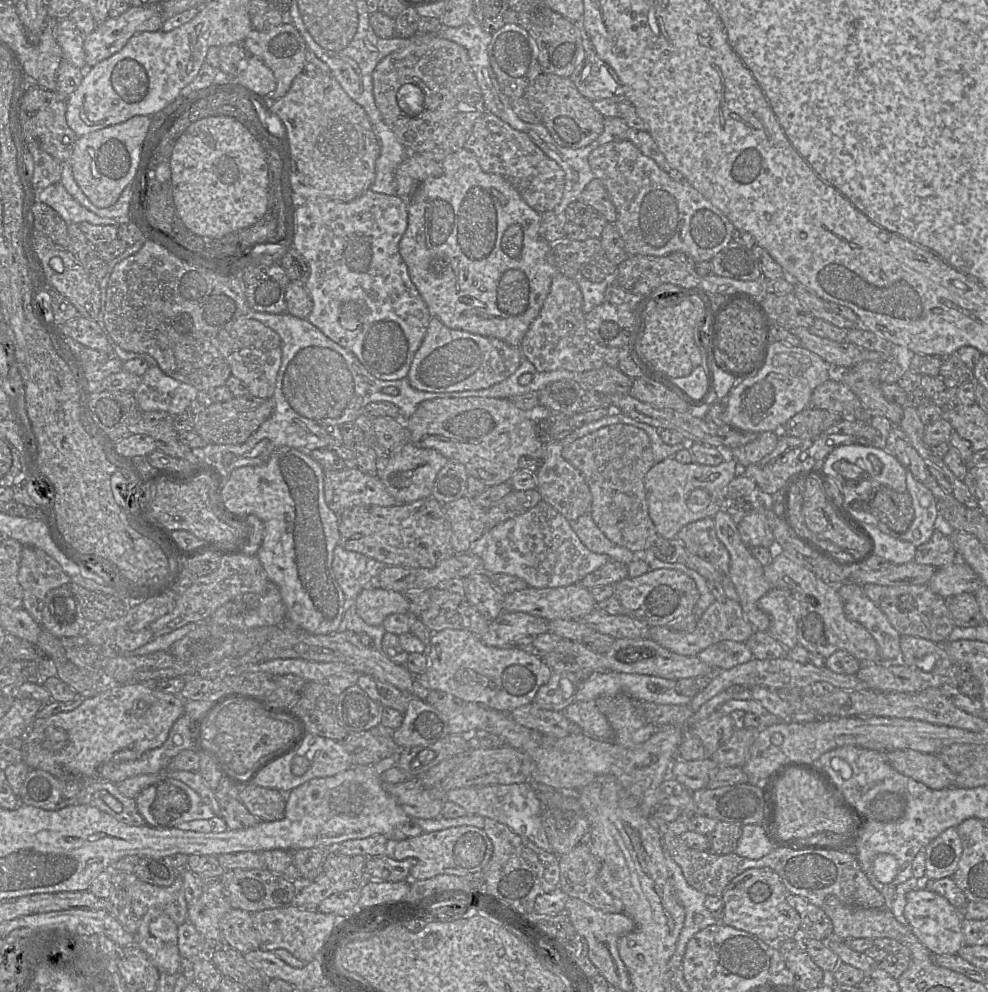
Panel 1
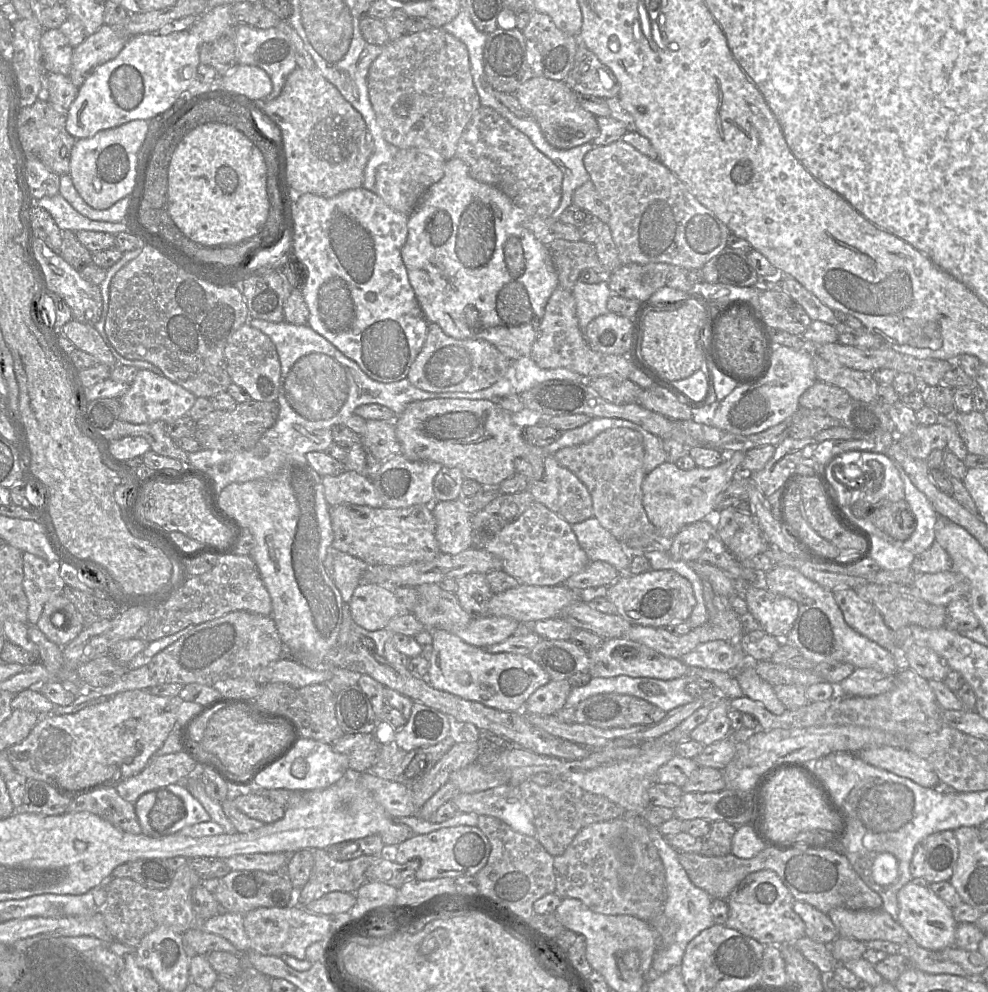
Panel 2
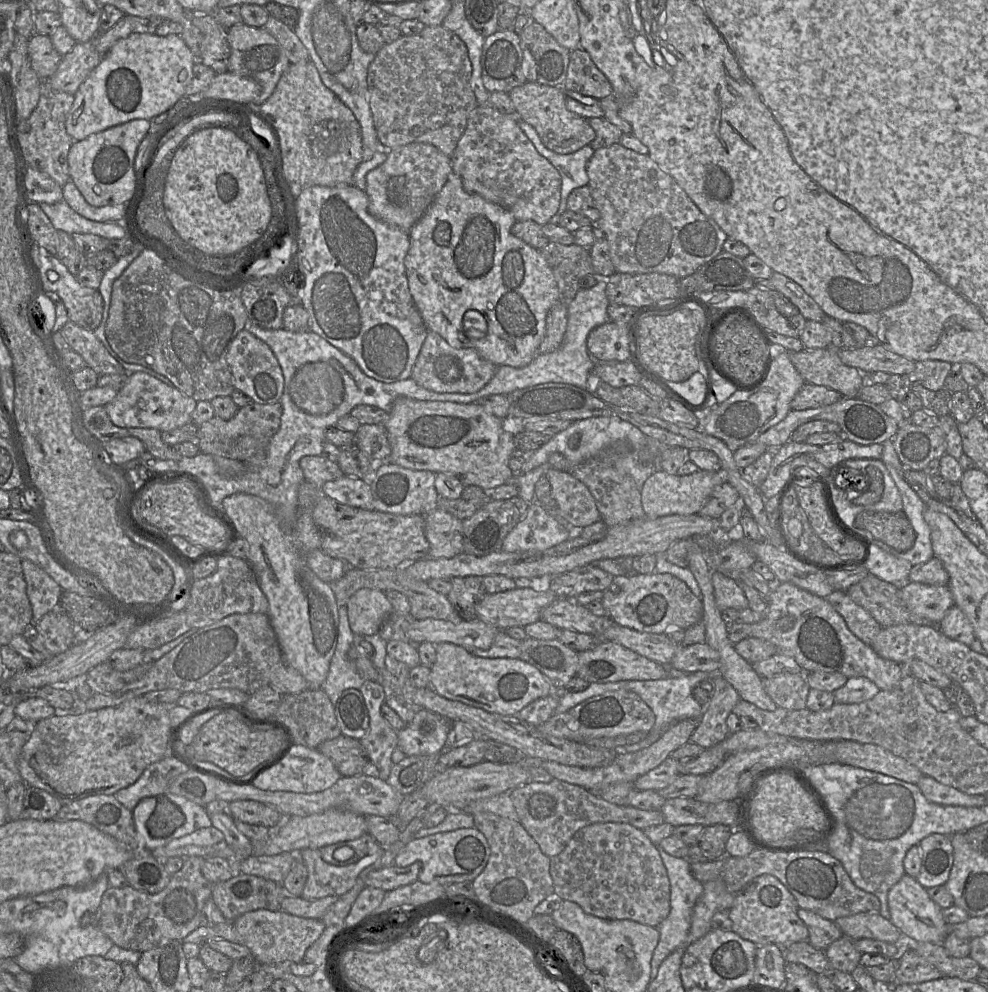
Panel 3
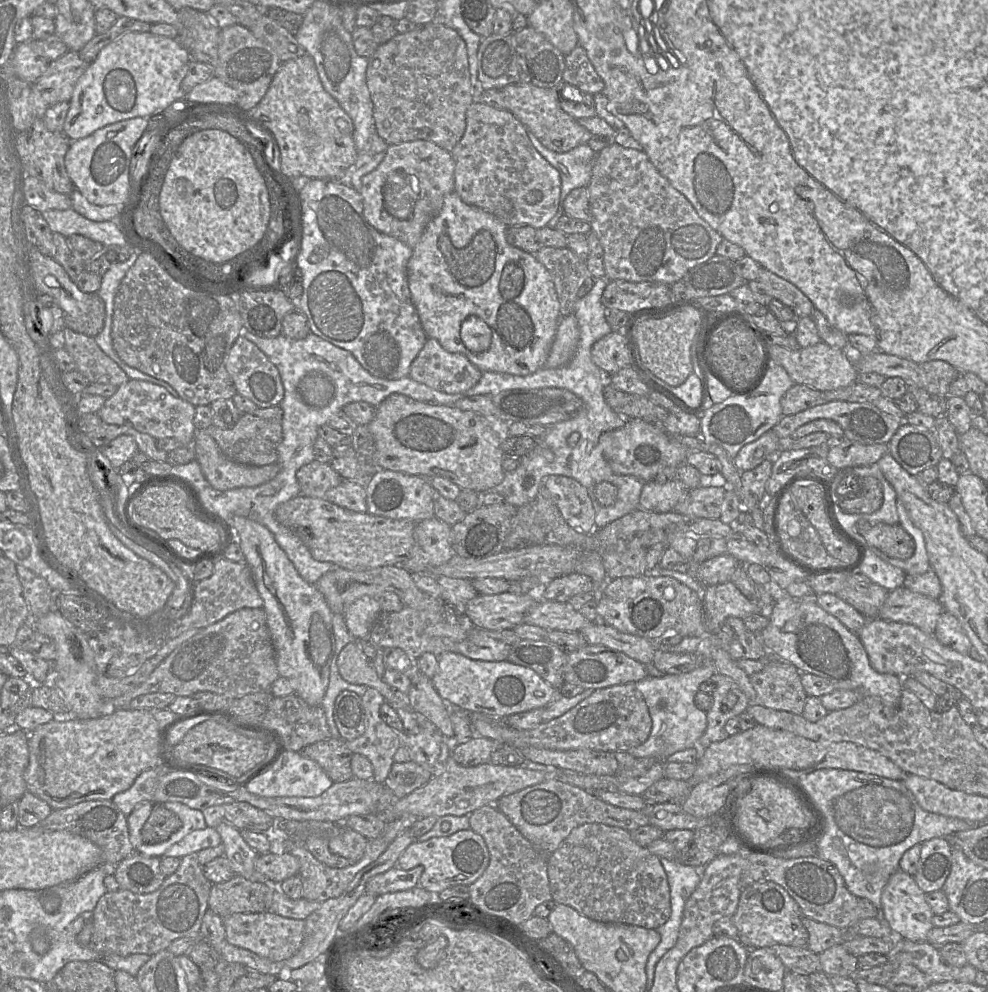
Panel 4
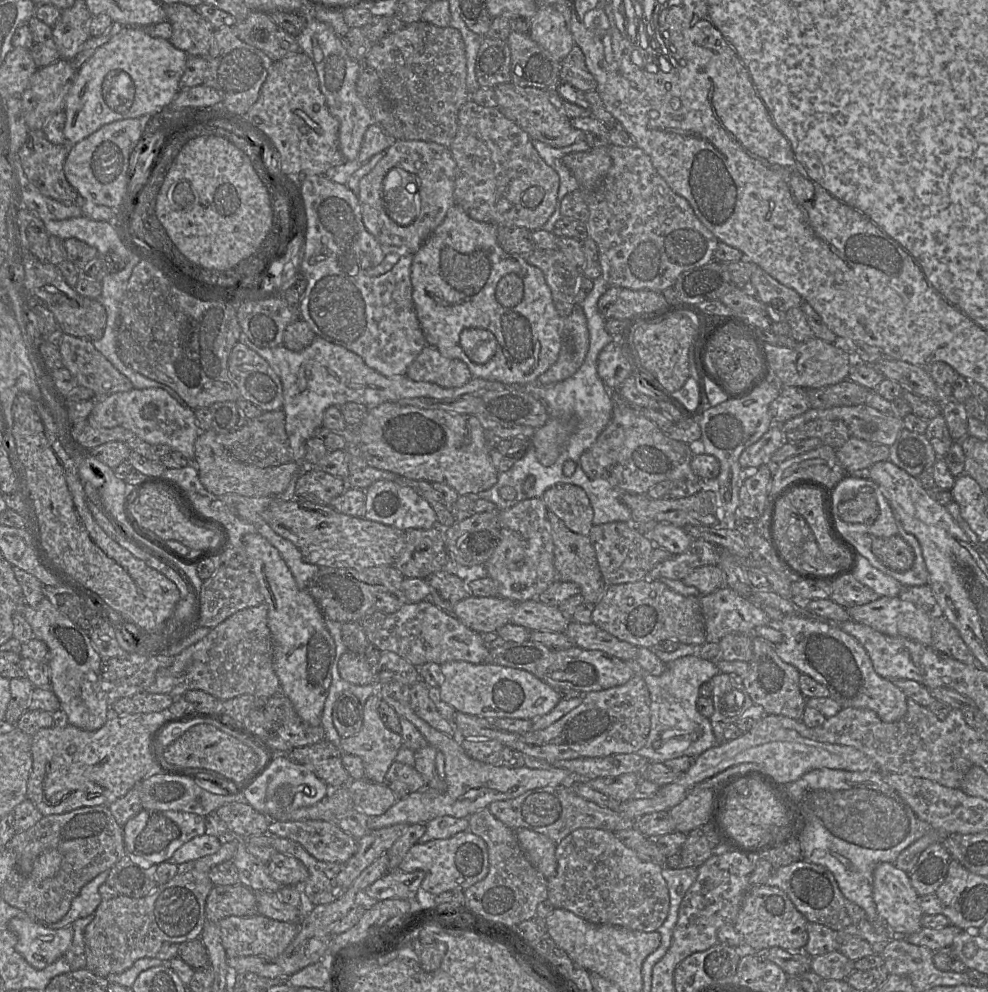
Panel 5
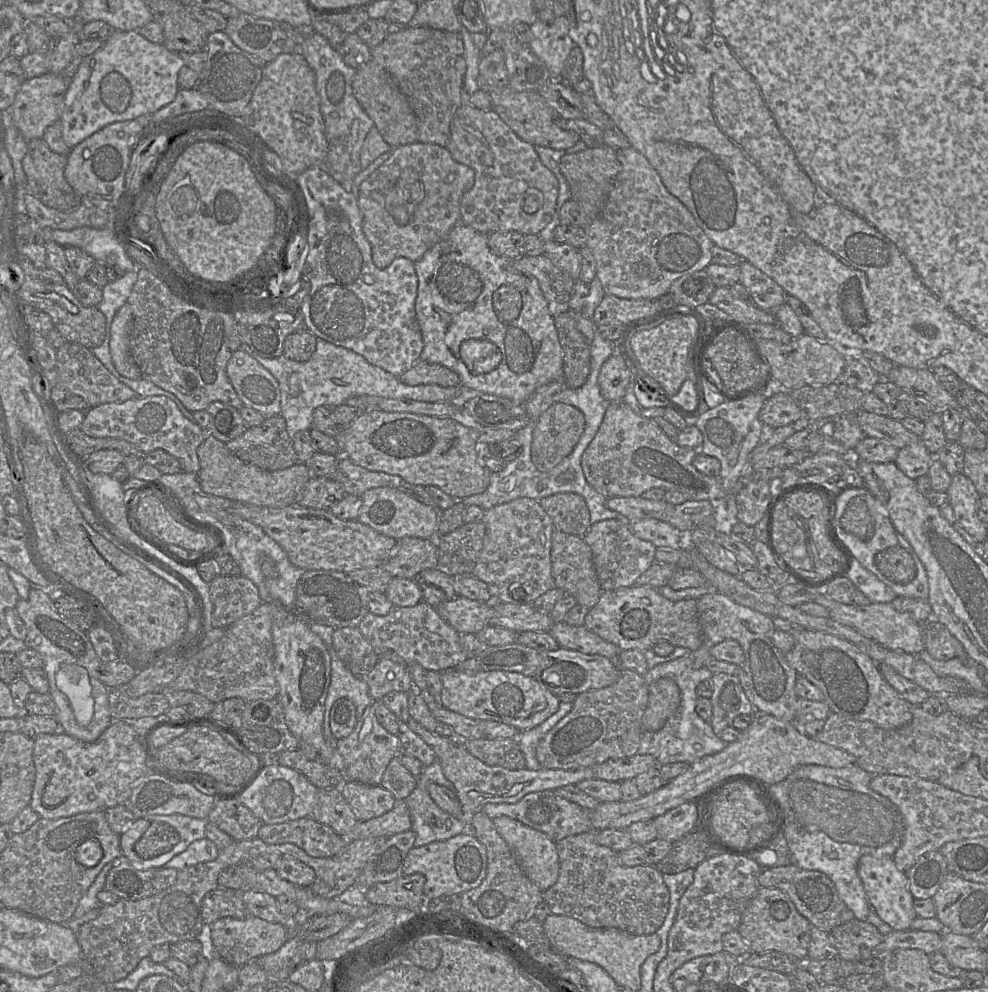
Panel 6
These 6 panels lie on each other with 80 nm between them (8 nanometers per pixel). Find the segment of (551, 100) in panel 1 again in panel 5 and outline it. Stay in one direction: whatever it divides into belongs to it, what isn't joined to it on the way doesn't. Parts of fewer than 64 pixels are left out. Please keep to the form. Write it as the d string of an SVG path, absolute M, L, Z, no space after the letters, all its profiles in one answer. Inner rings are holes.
M512 82L499 84L493 89L497 97L496 107L499 111L523 129L530 138L553 148L563 148L585 141L585 133L574 128L570 123L571 119L550 102L547 90L535 87L520 87Z

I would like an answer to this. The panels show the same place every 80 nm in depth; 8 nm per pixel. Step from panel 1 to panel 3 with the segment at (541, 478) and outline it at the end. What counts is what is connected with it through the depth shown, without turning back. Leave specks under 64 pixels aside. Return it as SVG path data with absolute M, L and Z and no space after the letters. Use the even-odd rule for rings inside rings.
M549 468L546 478L559 515L573 529L581 529L600 520L594 498L588 488L568 472Z

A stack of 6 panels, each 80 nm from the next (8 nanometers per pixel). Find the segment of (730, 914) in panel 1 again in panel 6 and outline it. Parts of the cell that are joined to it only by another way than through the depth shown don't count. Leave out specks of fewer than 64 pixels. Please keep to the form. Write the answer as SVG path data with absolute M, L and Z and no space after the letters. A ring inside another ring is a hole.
M759 887L746 905L737 931L747 943L750 953L777 951L798 961L806 961L811 926L784 892L777 888Z

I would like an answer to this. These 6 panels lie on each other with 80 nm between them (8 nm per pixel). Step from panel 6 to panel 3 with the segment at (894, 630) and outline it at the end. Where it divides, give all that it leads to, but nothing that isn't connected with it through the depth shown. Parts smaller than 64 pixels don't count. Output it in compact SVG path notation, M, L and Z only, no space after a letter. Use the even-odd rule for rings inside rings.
M907 581L900 589L910 609L929 619L934 625L938 625L947 610L954 605L948 585L934 586Z

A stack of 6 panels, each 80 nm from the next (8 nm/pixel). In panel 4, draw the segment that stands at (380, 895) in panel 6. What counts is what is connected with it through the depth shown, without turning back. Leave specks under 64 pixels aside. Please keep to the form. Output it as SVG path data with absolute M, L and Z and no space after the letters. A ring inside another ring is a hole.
M421 865L410 870L393 867L371 878L366 884L365 892L377 897L385 893L412 889L418 885L423 870Z

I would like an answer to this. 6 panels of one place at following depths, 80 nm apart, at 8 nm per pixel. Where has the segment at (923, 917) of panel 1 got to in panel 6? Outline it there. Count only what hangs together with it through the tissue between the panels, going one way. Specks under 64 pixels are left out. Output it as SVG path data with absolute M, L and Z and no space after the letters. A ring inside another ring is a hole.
M863 855L858 862L858 875L863 883L871 910L893 930L910 929L911 923L917 917L913 907L914 897L909 890L906 873L896 867L893 858Z

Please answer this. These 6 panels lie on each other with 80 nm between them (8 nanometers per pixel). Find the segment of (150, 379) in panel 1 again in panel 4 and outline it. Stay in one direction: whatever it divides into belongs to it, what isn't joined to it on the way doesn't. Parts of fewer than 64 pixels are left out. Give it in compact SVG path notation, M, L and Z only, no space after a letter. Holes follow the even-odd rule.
M129 379L106 399L97 414L108 424L132 426L137 431L149 434L157 440L176 438L183 446L192 446L196 435L195 409L196 406L171 395L163 386L144 380Z

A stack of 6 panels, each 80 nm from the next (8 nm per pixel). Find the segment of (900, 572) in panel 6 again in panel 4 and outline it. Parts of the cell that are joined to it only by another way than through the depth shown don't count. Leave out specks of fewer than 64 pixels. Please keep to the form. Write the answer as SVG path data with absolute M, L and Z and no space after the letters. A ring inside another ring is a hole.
M859 522L858 528L867 545L877 548L889 557L906 560L914 554L915 542L899 523L878 523L870 526Z

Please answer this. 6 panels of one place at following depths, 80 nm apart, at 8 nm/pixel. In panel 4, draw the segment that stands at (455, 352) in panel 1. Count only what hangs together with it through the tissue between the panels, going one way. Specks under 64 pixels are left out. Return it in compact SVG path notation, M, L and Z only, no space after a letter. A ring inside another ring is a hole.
M427 338L410 366L409 377L447 394L463 393L472 388L483 372L465 355L446 351L434 338Z

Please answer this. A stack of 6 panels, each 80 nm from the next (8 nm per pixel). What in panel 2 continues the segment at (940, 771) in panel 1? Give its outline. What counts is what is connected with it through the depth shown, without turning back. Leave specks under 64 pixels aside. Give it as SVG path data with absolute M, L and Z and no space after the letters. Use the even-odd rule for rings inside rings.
M879 746L862 749L855 753L864 762L908 778L928 788L936 787L940 780L923 758L903 748Z

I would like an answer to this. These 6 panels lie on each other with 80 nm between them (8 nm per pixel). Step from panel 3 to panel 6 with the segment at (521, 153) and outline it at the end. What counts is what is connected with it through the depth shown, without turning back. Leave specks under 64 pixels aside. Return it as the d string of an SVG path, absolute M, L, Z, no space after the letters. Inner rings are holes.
M463 102L450 123L446 148L455 161L470 167L474 172L474 184L461 198L461 223L483 234L516 231L530 235L539 234L551 221L558 196L556 176L542 164L534 146L520 139L495 111L481 110Z

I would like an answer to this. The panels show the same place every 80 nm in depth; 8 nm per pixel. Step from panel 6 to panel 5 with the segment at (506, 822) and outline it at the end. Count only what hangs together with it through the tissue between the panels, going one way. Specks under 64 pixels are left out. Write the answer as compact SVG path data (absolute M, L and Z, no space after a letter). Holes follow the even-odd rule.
M526 828L514 831L522 850L532 865L545 878L553 876L557 869L556 843L544 834Z

